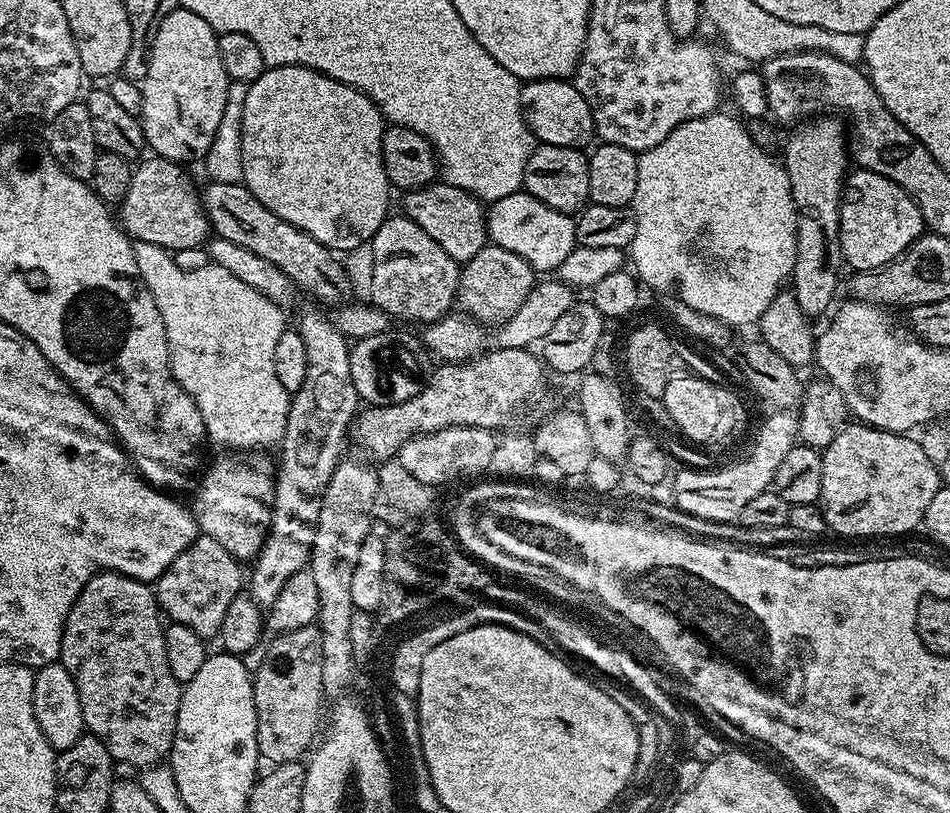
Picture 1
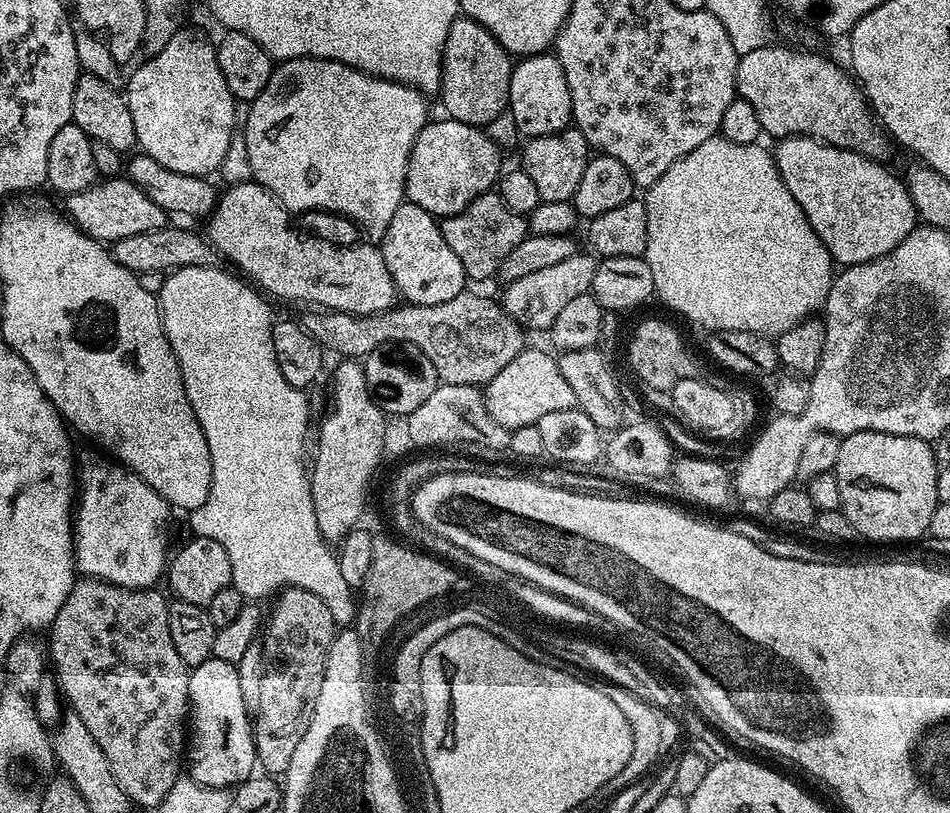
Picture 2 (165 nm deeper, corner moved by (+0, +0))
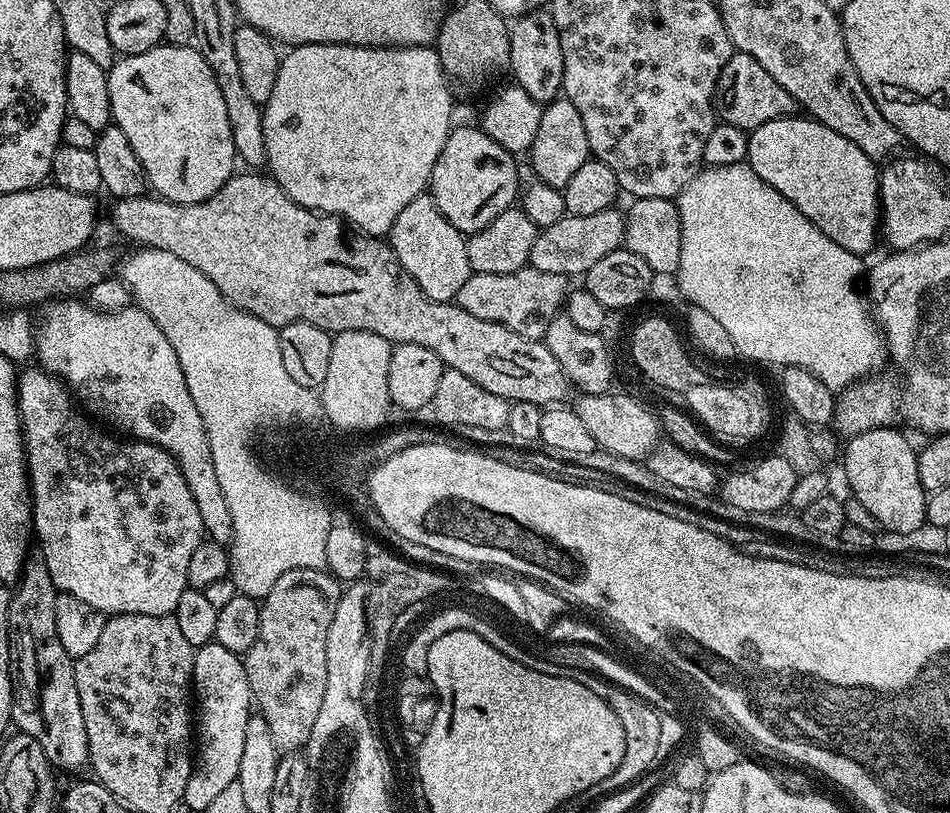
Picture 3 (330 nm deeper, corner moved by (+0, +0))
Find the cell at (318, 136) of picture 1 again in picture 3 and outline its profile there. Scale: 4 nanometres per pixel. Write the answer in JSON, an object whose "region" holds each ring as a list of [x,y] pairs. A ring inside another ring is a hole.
{"region":[[[295,45],[283,53],[274,90],[270,90],[270,98],[262,105],[267,171],[296,204],[341,217],[349,225],[357,224],[361,233],[373,238],[387,237],[398,214],[428,187],[434,162],[438,162],[438,154],[442,154],[442,146],[454,127],[452,94],[439,54],[432,46]]]}

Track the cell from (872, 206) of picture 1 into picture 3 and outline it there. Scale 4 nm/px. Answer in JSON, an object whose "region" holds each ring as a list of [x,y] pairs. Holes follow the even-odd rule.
{"region":[[[800,114],[784,116],[781,120],[766,122],[751,129],[746,162],[752,167],[754,174],[762,178],[762,182],[774,186],[774,190],[778,190],[782,198],[794,202],[794,206],[798,206],[798,210],[802,210],[802,214],[806,214],[806,218],[810,218],[810,222],[818,226],[818,230],[822,230],[826,238],[838,242],[842,250],[850,250],[854,255],[863,257],[864,252],[875,246],[876,240],[878,244],[878,237],[882,232],[878,164],[862,150],[858,150],[858,146],[854,146],[850,138],[842,138],[842,134],[834,134],[830,126],[819,124],[817,120]]]}

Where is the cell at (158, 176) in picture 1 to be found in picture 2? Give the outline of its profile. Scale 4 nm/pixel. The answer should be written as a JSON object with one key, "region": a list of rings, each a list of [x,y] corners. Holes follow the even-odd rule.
{"region":[[[104,178],[86,190],[67,197],[66,215],[86,235],[101,242],[130,238],[130,234],[146,234],[146,230],[165,227],[166,213],[127,178]],[[121,179],[121,180],[120,180]]]}

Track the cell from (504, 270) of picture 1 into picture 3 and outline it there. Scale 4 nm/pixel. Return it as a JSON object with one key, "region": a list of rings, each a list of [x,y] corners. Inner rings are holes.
{"region":[[[613,206],[606,210],[598,210],[598,214],[586,214],[585,216],[570,216],[565,214],[554,226],[541,228],[537,231],[534,250],[530,250],[529,265],[538,270],[546,270],[546,274],[558,274],[565,278],[583,277],[585,272],[599,262],[602,257],[621,247],[624,239],[624,212],[619,207]]]}

